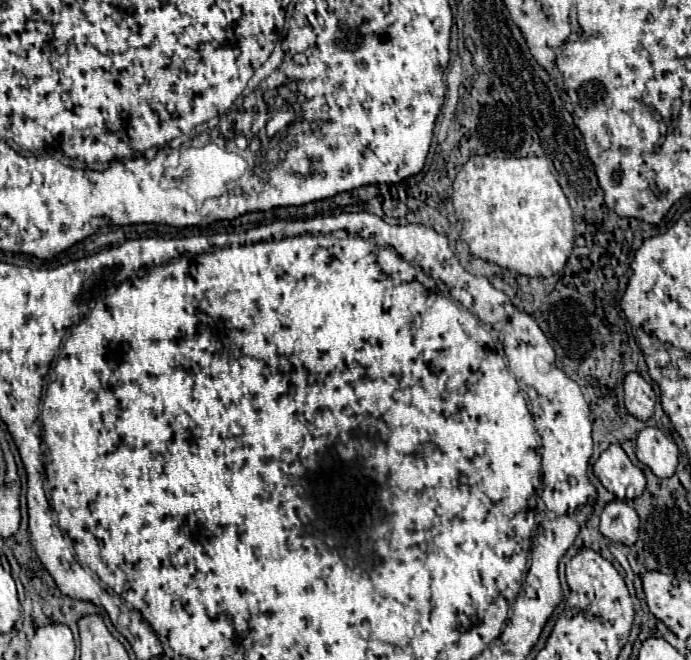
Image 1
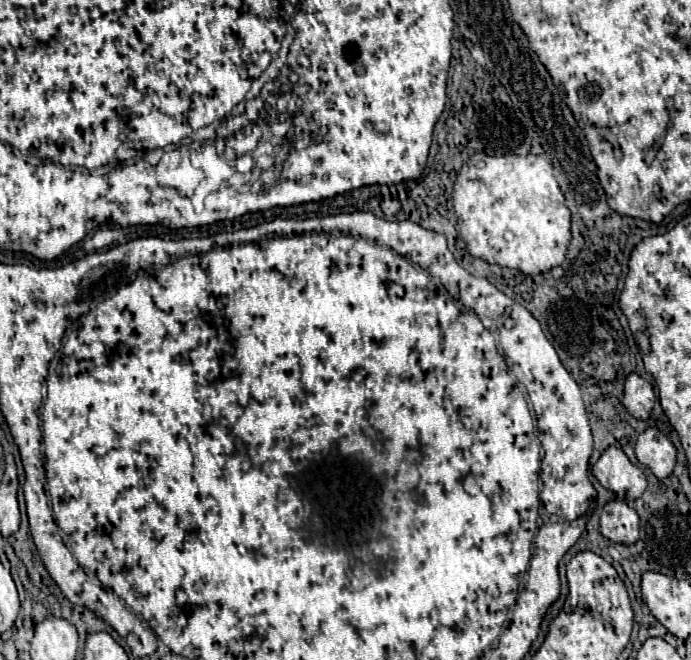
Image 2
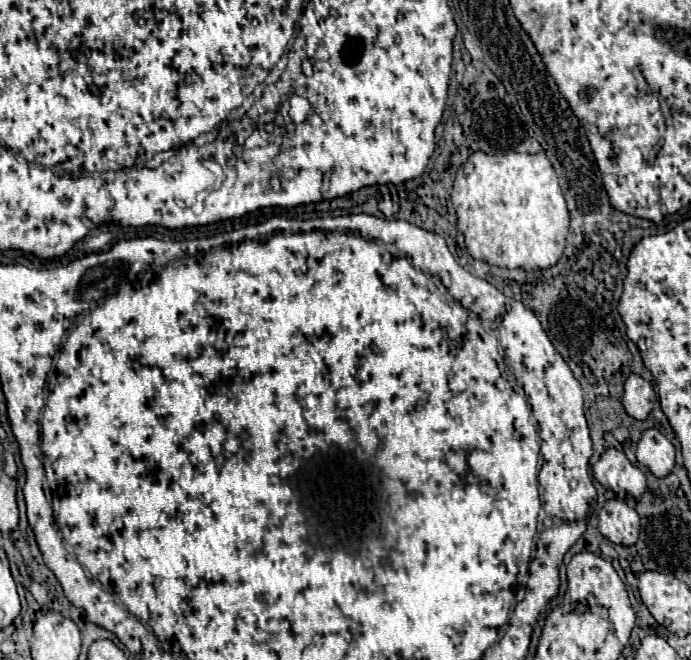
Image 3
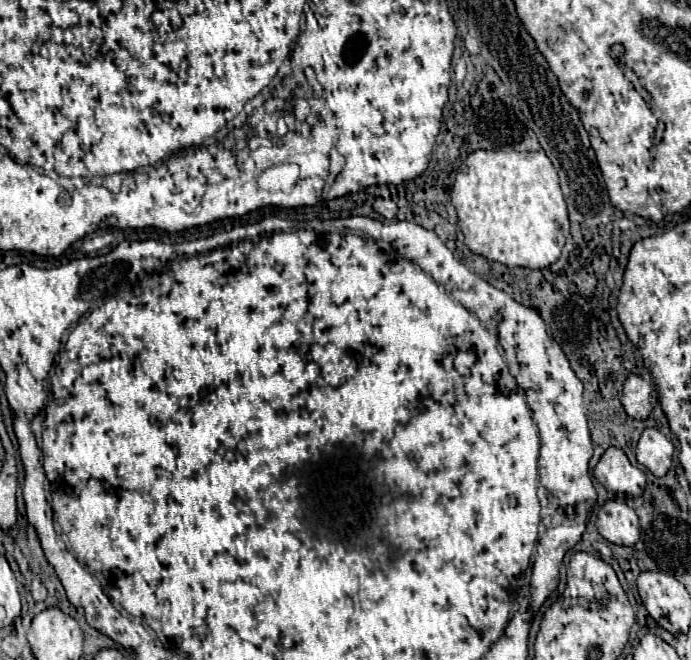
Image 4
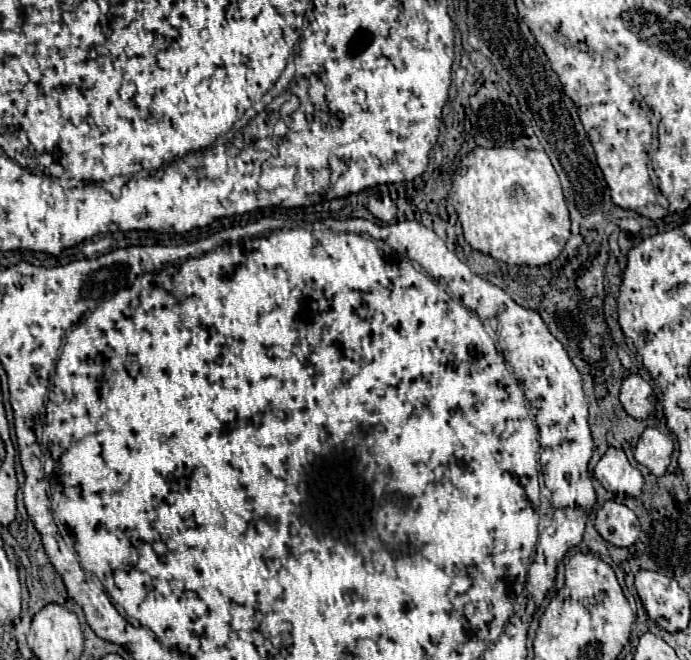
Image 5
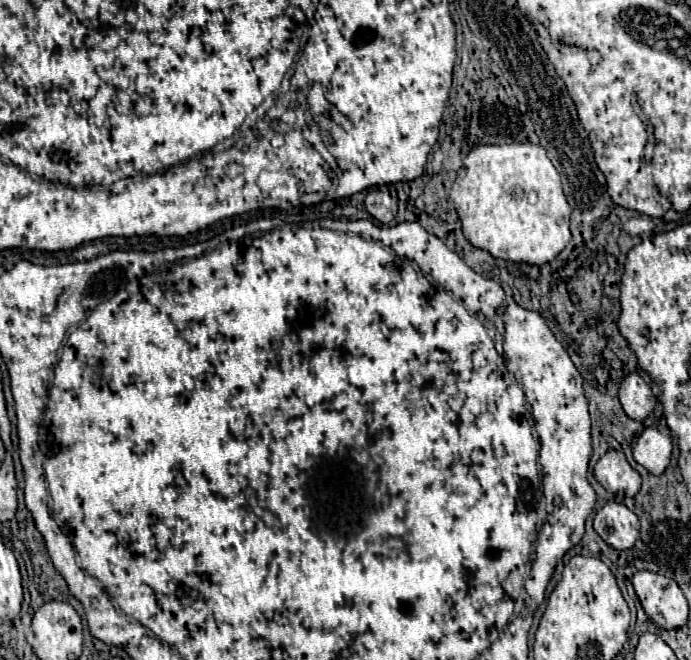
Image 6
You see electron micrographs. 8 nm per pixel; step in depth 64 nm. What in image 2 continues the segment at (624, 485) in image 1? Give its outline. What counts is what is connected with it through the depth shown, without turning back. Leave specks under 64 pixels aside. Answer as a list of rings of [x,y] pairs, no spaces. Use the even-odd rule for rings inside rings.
[[[610,446],[602,452],[600,460],[592,466],[592,474],[606,490],[612,490],[620,500],[636,500],[646,490],[644,472],[628,460],[622,448],[616,446]]]

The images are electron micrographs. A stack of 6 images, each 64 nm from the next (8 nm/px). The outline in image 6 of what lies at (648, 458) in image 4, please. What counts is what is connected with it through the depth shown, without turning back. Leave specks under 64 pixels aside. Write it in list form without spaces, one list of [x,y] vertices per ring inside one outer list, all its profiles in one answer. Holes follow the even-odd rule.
[[[646,428],[634,446],[634,460],[656,476],[660,476],[670,464],[670,454],[672,454],[670,436],[658,432],[656,428]]]

